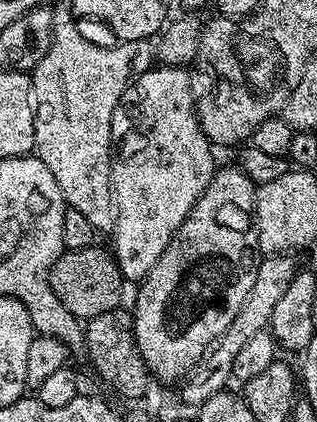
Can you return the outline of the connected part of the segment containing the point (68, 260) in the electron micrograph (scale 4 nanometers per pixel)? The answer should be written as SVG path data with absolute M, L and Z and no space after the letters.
M101 246L85 247L75 251L63 251L50 271L50 284L64 301L64 309L77 319L88 321L92 317L100 317L100 313L108 313L112 309L123 306L122 286L124 280L118 262L114 260L109 250L101 251Z

